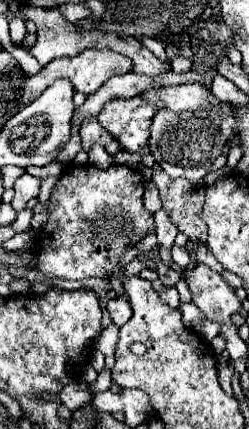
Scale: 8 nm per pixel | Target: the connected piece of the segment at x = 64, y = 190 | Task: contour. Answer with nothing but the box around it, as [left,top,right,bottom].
[36,164,154,280]

